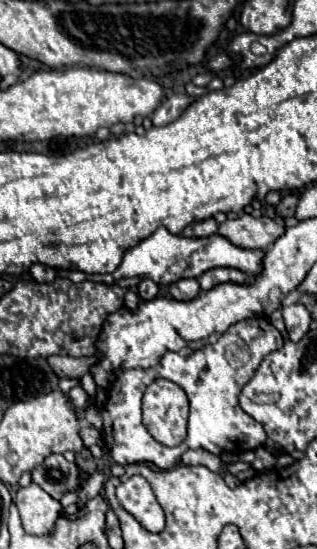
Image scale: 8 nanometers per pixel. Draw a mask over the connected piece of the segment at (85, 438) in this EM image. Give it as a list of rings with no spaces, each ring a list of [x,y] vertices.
[[[81,427],[80,436],[85,447],[88,447],[88,444],[97,444],[98,441],[103,440],[101,431],[94,427]]]

